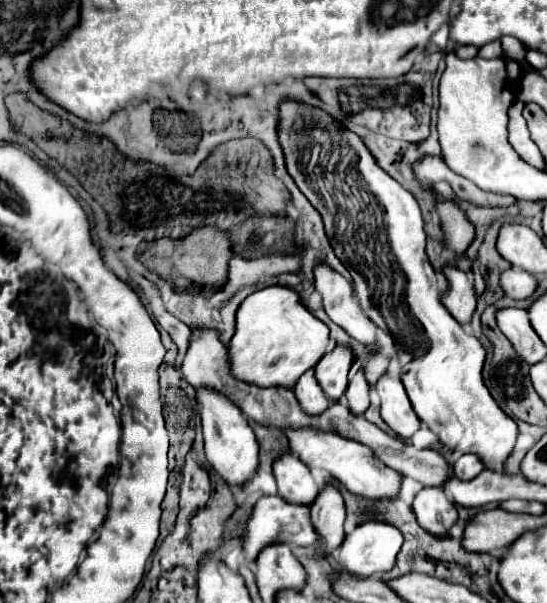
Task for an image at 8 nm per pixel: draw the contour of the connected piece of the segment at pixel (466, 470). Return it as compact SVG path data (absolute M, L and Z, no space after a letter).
M463 454L455 464L453 464L453 474L455 478L461 478L469 482L469 478L475 478L483 470L483 462L479 460L477 454Z

